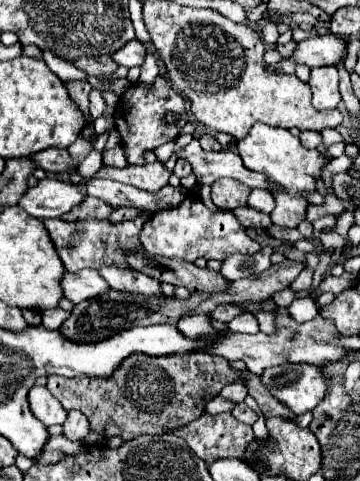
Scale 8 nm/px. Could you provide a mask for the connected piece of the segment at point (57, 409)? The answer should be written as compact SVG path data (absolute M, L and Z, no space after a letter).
M32 386L30 392L28 392L28 402L30 402L32 414L44 426L62 424L66 420L64 406L50 394L50 390L46 386Z

